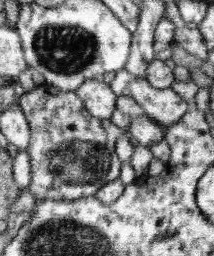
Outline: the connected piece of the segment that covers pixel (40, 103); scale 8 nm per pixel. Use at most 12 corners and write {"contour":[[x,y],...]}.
{"contour":[[46,84],[16,101],[36,200],[118,179],[124,133]]}

